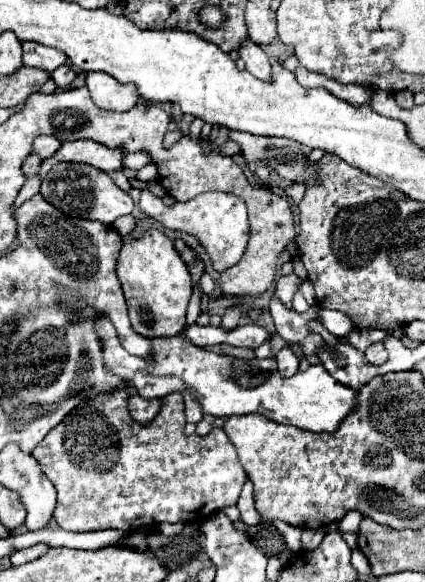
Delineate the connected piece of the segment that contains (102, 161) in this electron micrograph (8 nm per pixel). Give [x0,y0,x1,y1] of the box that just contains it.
[39,141,131,193]

